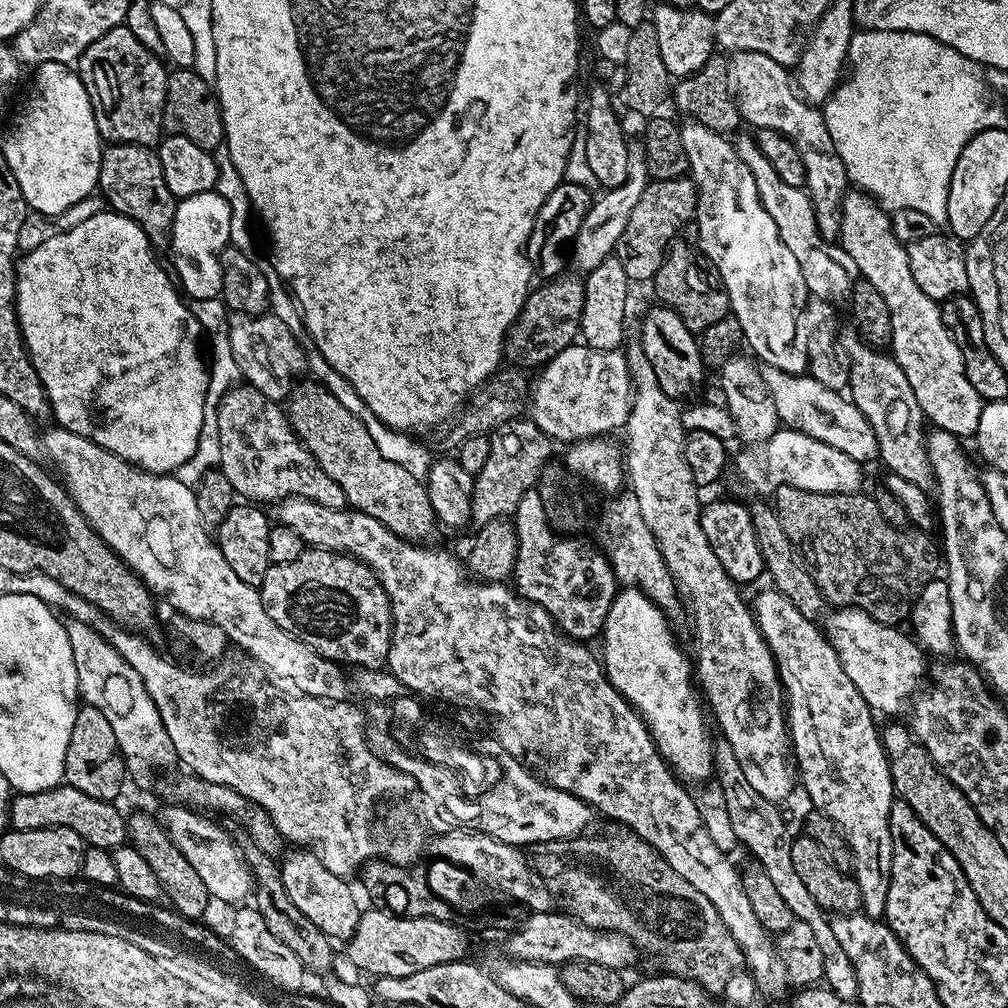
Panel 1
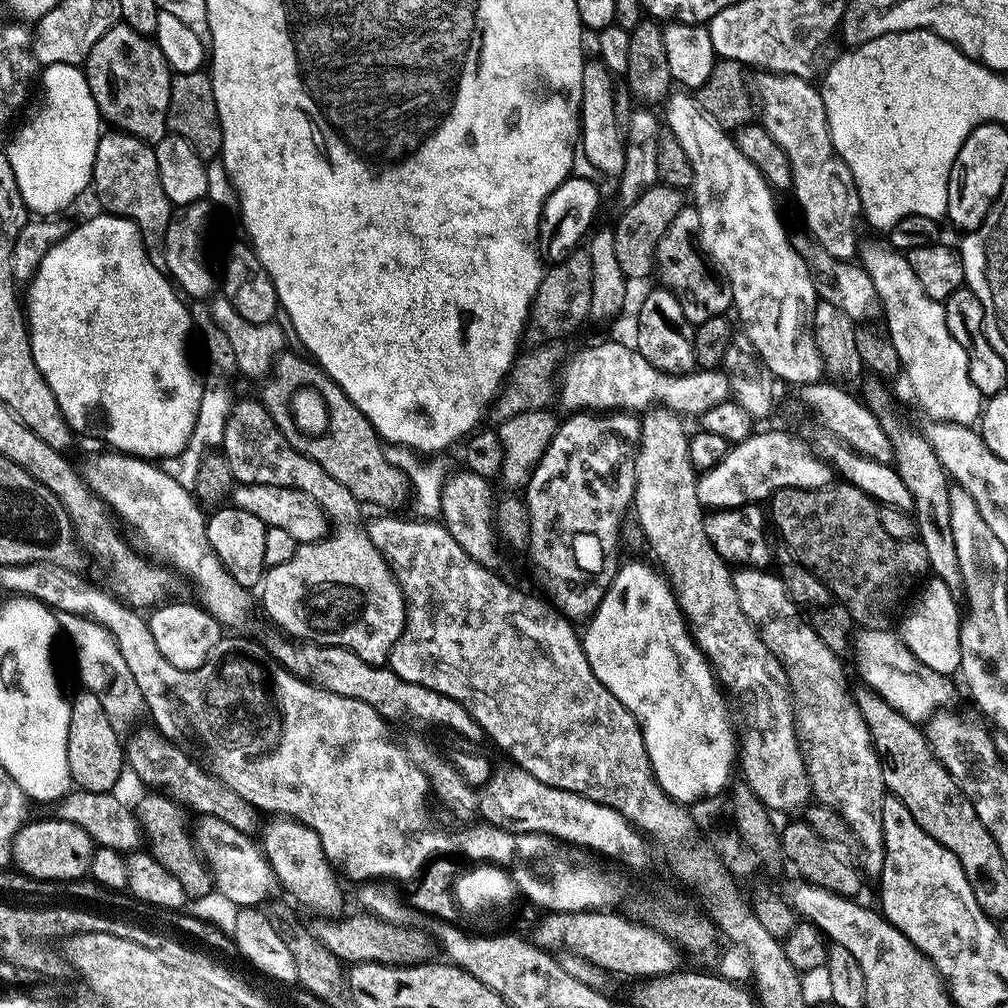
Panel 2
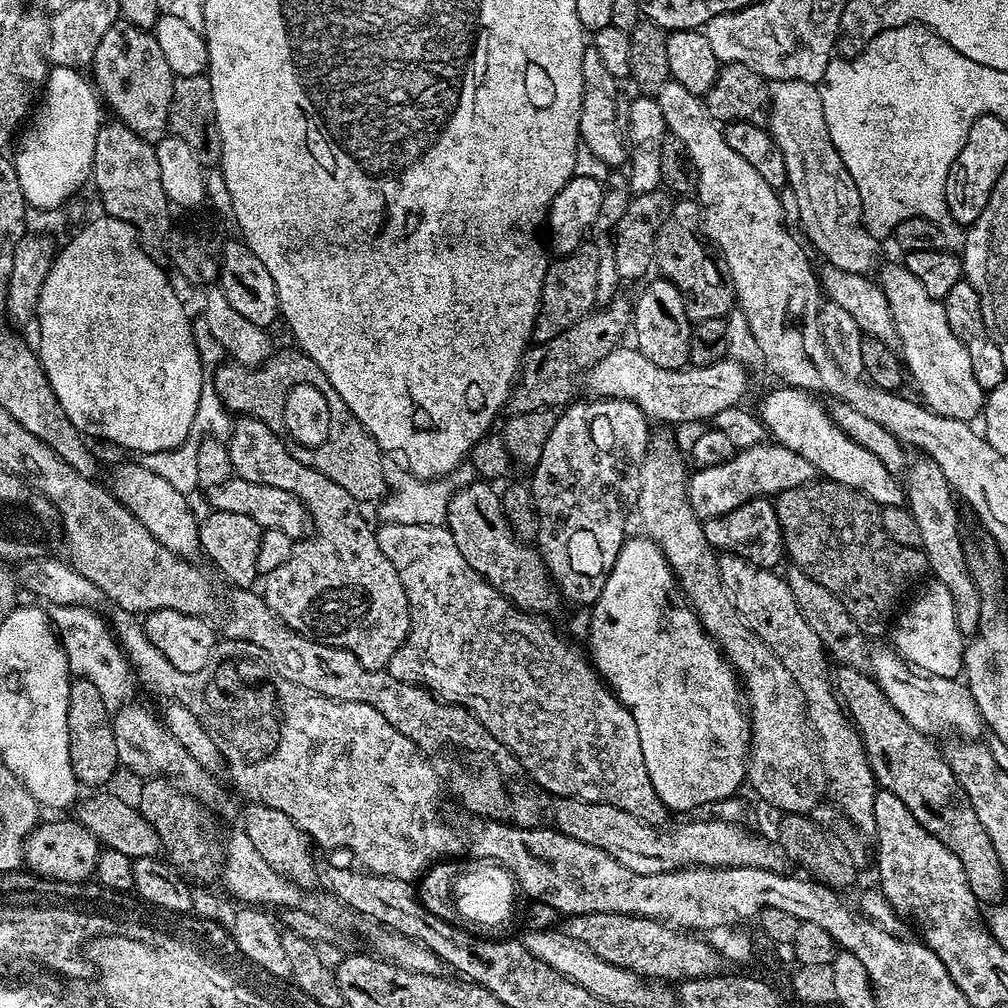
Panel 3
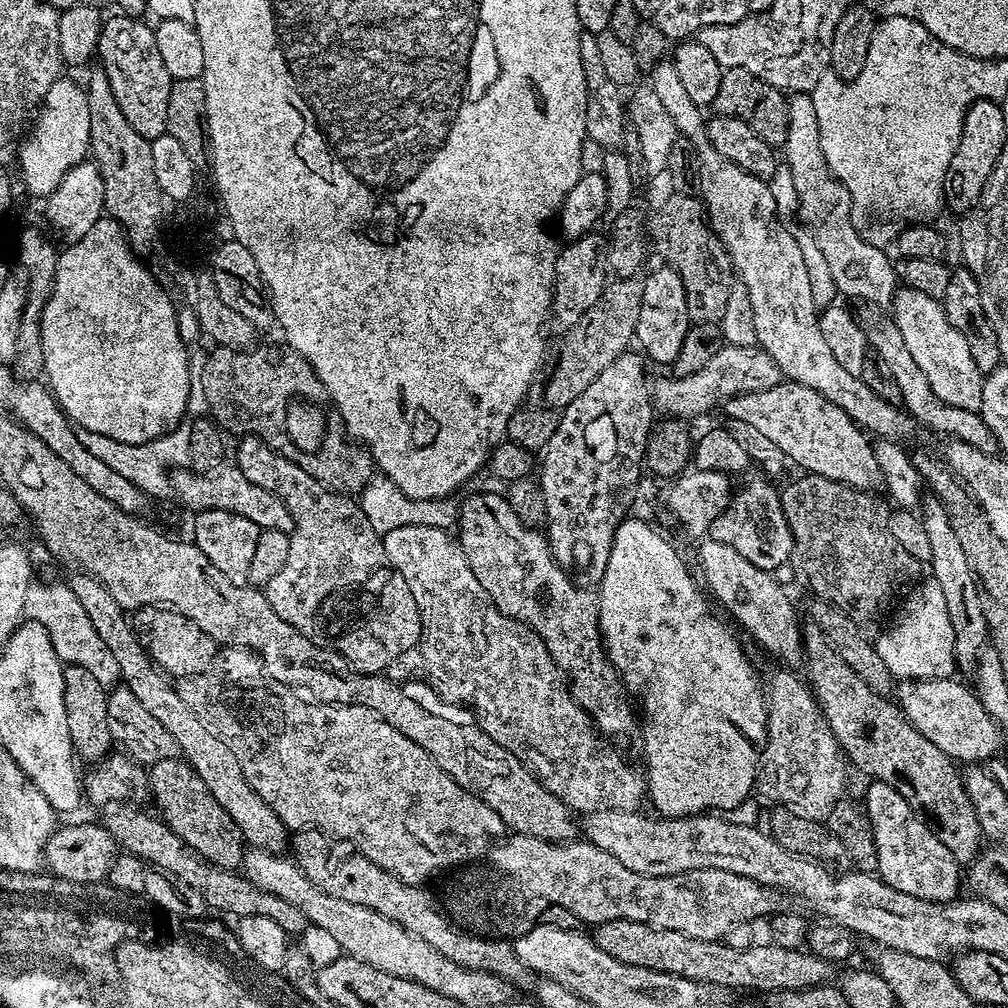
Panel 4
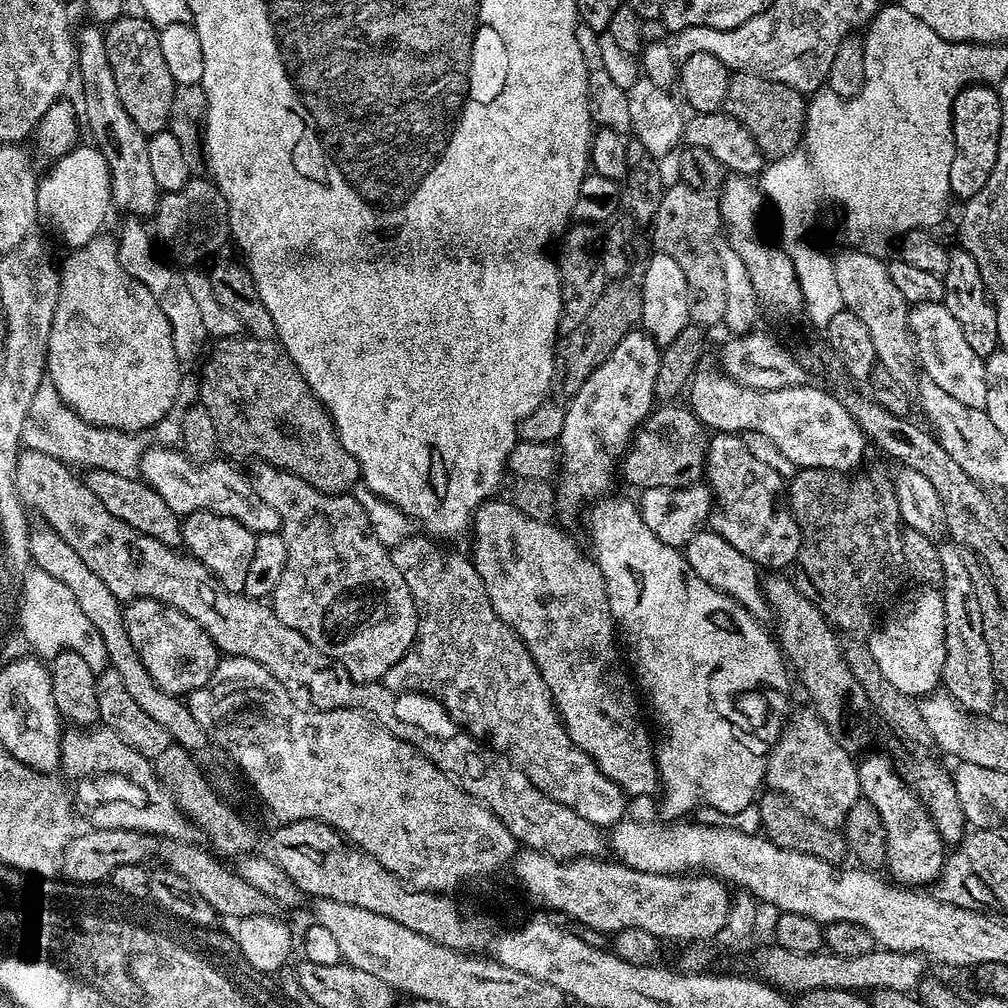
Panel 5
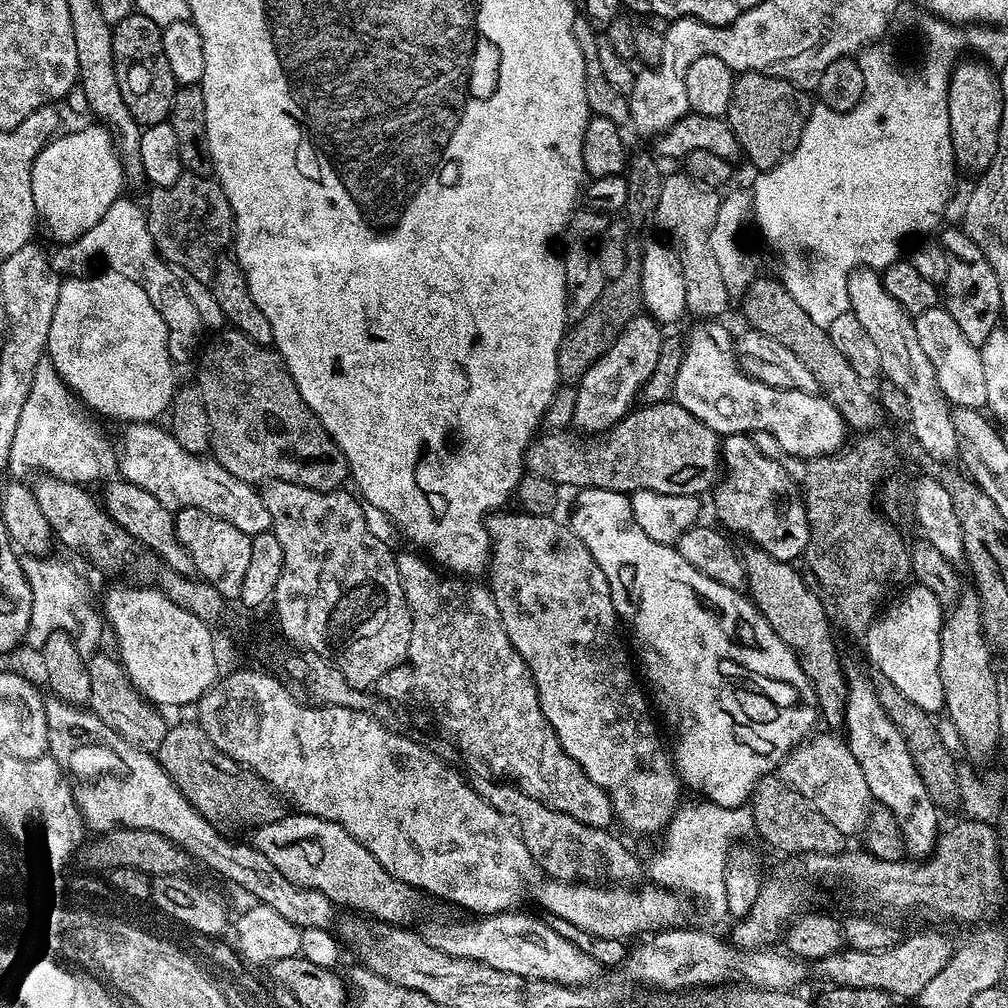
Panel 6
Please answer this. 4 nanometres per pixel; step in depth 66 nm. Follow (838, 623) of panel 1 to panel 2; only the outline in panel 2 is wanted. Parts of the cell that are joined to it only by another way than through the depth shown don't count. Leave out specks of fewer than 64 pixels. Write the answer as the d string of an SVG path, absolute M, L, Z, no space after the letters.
M865 628L855 633L854 650L855 646L856 672L864 679L863 687L872 689L910 722L923 725L936 712L951 705L948 703L952 700L953 681L938 674L938 670L930 670L930 666L922 666L895 631Z

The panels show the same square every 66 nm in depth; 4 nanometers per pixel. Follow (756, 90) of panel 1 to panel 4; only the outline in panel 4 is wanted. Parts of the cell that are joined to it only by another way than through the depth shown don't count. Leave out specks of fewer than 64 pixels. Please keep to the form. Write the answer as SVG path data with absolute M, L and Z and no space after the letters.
M793 93L788 104L788 134L784 145L786 151L786 166L794 178L796 190L796 206L798 217L808 227L812 235L811 247L817 248L826 258L826 266L830 266L830 278L834 278L834 286L841 297L849 296L852 300L865 300L868 304L891 305L892 297L896 295L898 279L896 277L896 266L893 257L885 249L866 242L866 238L859 230L857 221L854 219L852 206L852 195L850 190L839 178L829 170L825 154L822 151L821 134L818 129L818 116L814 109L814 102L809 93Z

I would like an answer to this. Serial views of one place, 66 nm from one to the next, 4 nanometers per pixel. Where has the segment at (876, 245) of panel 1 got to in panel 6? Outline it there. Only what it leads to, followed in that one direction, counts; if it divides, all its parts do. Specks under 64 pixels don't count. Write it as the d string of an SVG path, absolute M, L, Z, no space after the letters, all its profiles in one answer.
M942 306L926 310L915 317L915 321L918 342L922 342L922 350L926 350L930 366L934 366L934 374L938 378L938 386L944 394L944 399L949 405L957 408L983 409L987 400L979 347L966 342L962 330L958 330L958 322L954 322L954 318L950 318L950 314Z

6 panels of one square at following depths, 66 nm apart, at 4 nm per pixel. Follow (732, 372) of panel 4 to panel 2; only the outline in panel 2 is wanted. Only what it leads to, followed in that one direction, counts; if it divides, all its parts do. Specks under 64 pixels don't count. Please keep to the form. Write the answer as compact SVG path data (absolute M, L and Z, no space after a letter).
M592 344L589 348L584 348L581 352L576 352L572 356L572 361L565 363L562 368L562 375L558 380L558 402L564 408L569 408L572 414L581 410L592 410L596 404L596 396L592 393L592 388L608 388L612 396L620 396L624 403L623 411L628 414L640 414L654 405L663 406L671 412L679 414L681 417L699 418L704 411L711 407L718 406L719 403L729 399L729 380L720 370L697 370L688 372L685 376L667 376L664 372L658 371L642 354L636 351L635 347L624 344Z

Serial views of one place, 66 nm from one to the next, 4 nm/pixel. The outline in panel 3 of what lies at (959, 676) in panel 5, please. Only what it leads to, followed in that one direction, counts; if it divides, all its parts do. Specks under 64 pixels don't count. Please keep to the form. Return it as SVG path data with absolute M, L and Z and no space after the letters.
M920 454L917 457L906 468L906 504L914 514L914 522L918 522L918 531L922 533L920 548L928 559L929 573L942 582L946 590L950 590L950 598L954 598L958 630L963 634L971 634L980 621L980 595L968 570L966 543L960 538L960 518L956 514L958 500L948 485L946 474L942 474L942 466L938 466L938 462L928 455Z

